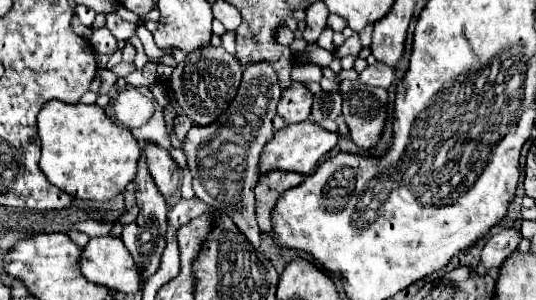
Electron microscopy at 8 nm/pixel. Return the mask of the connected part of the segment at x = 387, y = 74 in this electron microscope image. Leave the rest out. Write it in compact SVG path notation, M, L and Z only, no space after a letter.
M382 63L368 65L360 73L360 81L366 83L366 85L372 85L372 87L388 89L392 85L392 81L394 81L394 69L390 69L388 65L382 65Z

